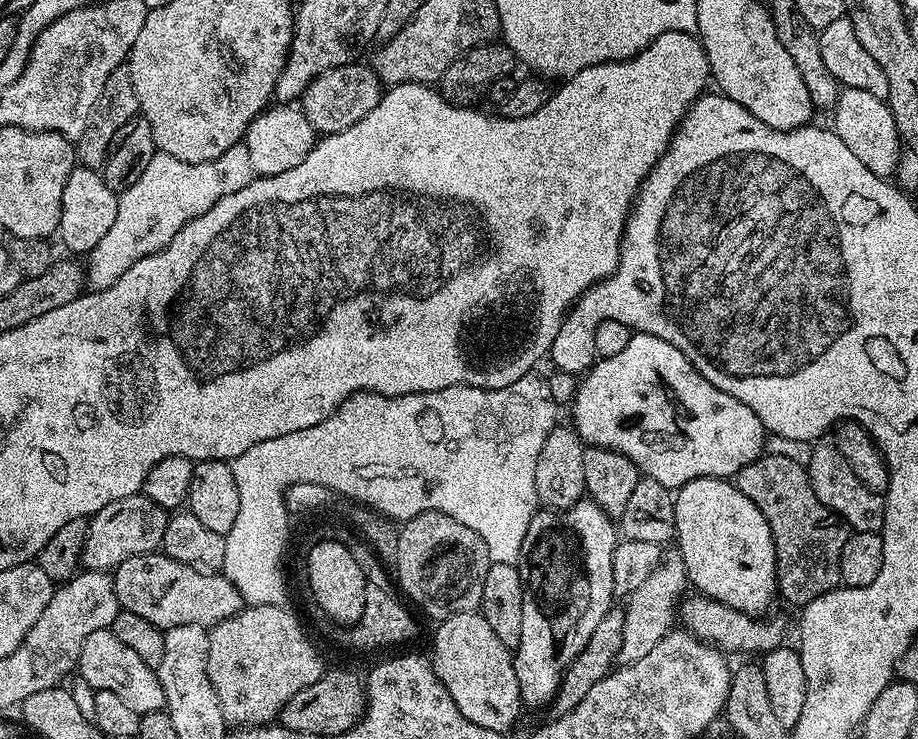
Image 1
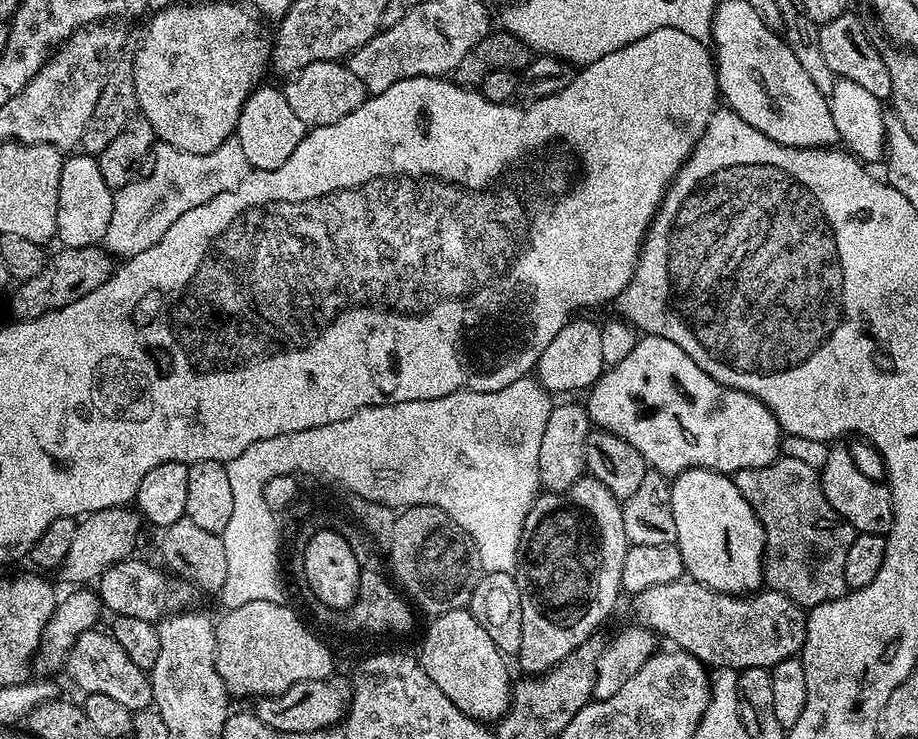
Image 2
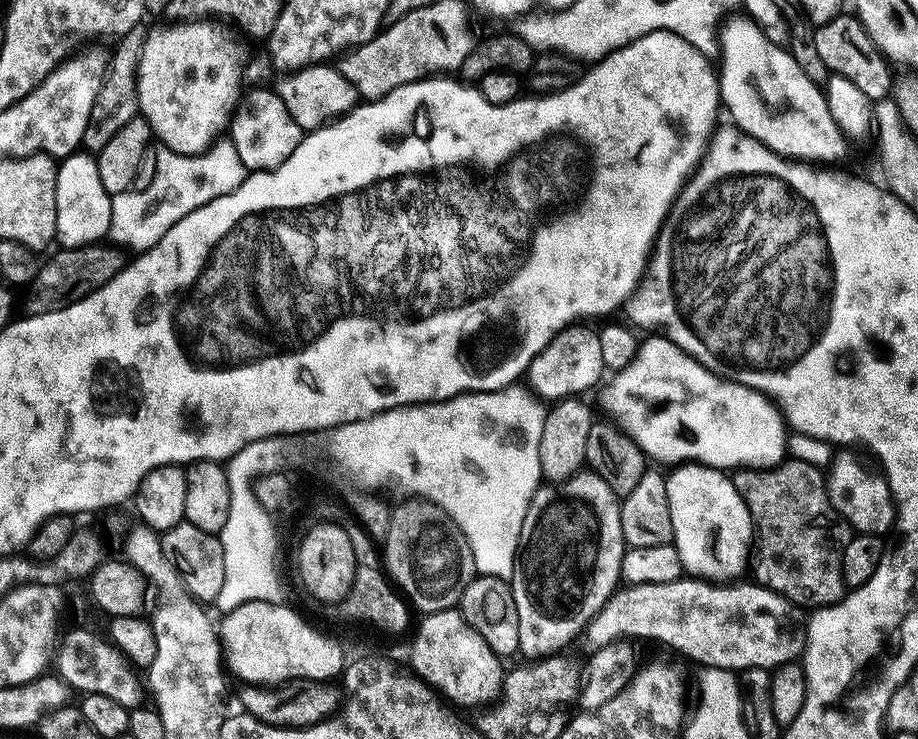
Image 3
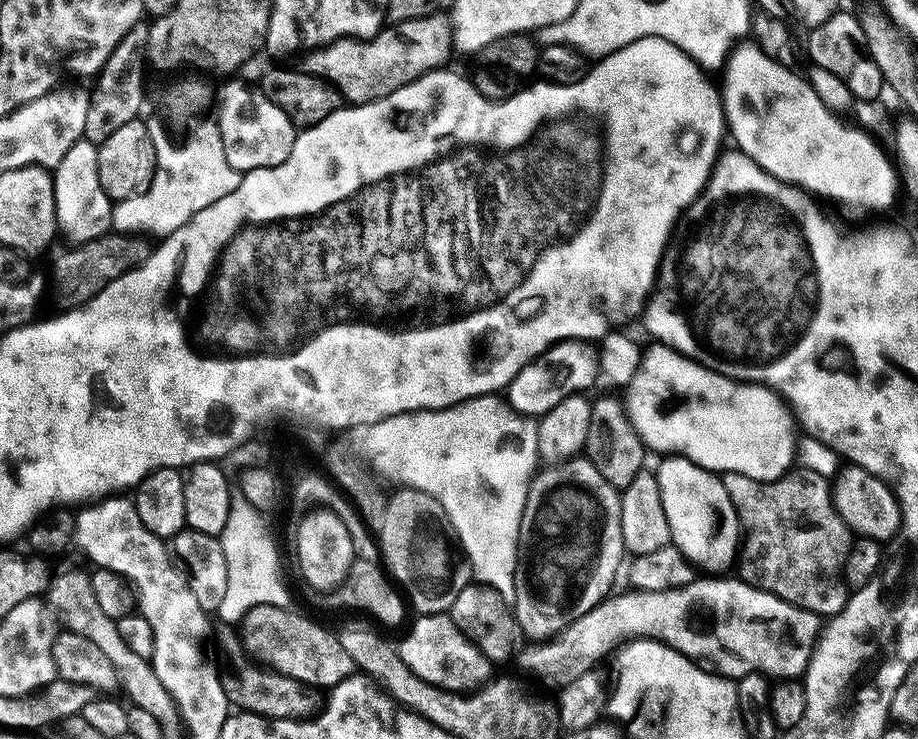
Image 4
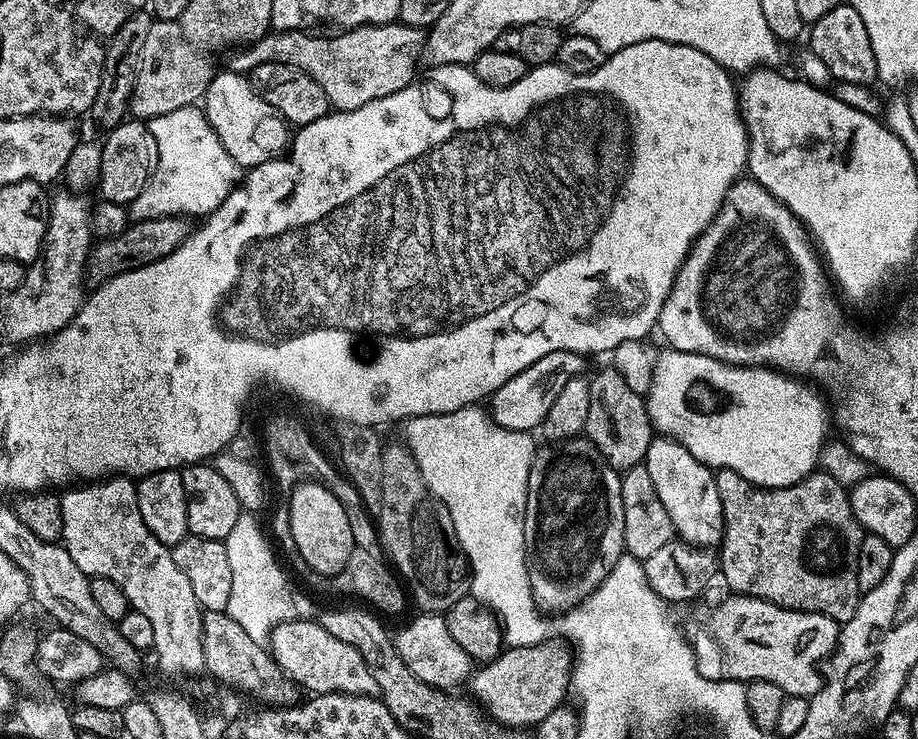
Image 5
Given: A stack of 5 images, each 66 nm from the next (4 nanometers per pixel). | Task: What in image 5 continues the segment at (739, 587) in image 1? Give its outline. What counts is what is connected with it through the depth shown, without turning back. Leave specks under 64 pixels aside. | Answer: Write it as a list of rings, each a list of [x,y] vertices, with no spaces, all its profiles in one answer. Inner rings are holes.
[[[671,438],[653,439],[643,463],[646,470],[650,470],[654,490],[658,490],[658,498],[662,498],[666,514],[670,514],[675,535],[700,548],[711,549],[719,545],[724,538],[724,515],[713,469]]]

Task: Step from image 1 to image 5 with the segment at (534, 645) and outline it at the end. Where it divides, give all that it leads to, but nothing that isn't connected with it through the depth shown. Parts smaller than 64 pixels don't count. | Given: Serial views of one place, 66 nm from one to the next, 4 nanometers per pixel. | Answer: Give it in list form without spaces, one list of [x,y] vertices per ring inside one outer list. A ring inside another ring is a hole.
[[[583,435],[540,446],[530,466],[524,551],[528,554],[528,581],[541,609],[563,614],[593,592],[625,555],[621,473],[600,459],[598,450]]]

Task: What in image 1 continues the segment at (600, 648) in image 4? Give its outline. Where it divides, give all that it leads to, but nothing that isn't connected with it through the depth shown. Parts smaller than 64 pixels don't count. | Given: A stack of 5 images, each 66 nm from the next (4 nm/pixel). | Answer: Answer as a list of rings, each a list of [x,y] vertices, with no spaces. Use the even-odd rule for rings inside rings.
[[[692,594],[681,603],[678,609],[679,619],[684,619],[683,627],[698,641],[715,646],[724,654],[730,652],[757,652],[763,654],[781,647],[784,640],[784,624],[780,620],[753,618],[726,606],[717,600],[711,600],[703,594]]]

